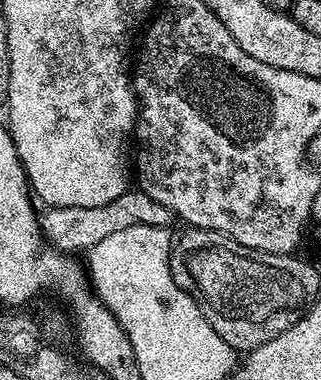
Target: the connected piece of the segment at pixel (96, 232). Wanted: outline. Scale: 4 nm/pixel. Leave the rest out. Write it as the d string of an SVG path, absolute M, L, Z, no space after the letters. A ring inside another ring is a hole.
M129 189L122 193L122 197L114 197L114 201L110 201L110 205L90 205L90 209L82 209L81 207L49 207L39 216L40 232L44 238L48 240L52 246L57 247L60 251L69 253L86 253L94 245L98 245L98 241L110 237L110 233L119 233L122 229L130 229L130 225L150 225L151 227L168 227L173 222L174 216L170 209L166 209L166 205L158 205L158 201L154 201L154 197L150 197L146 192L139 189Z

